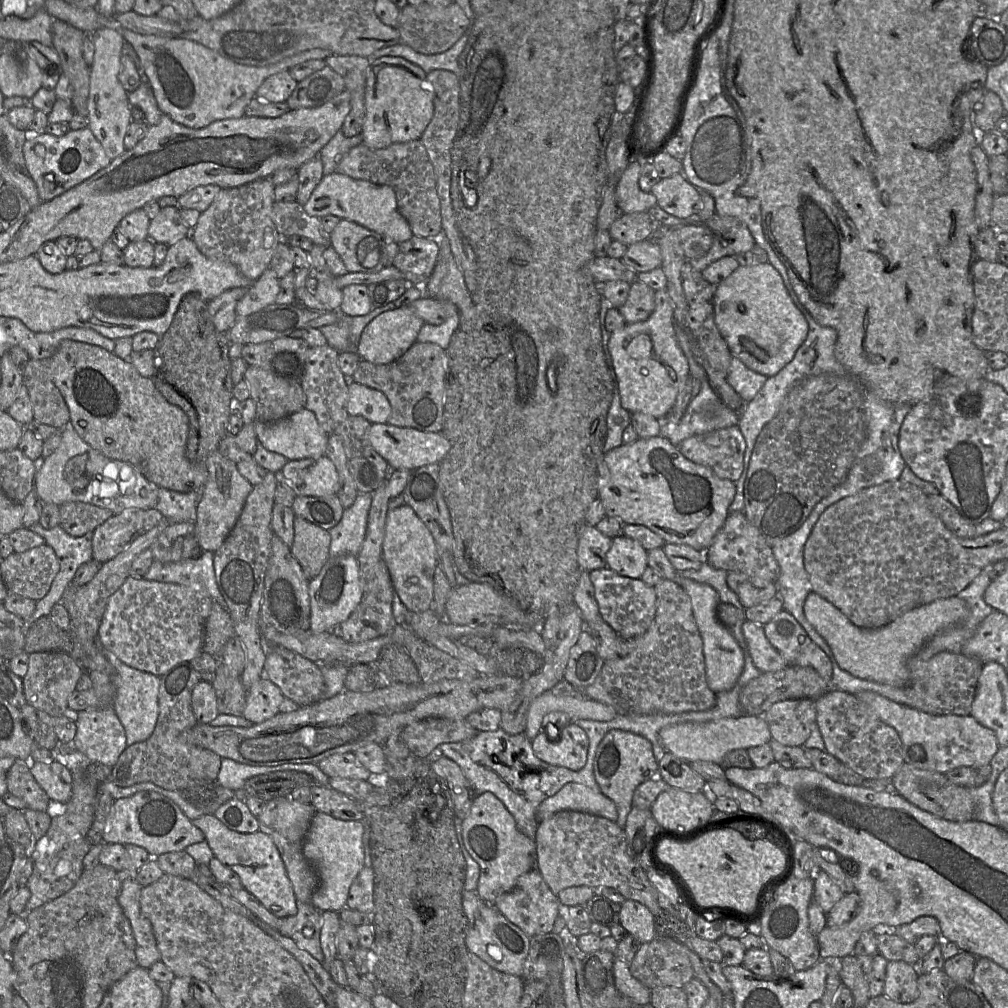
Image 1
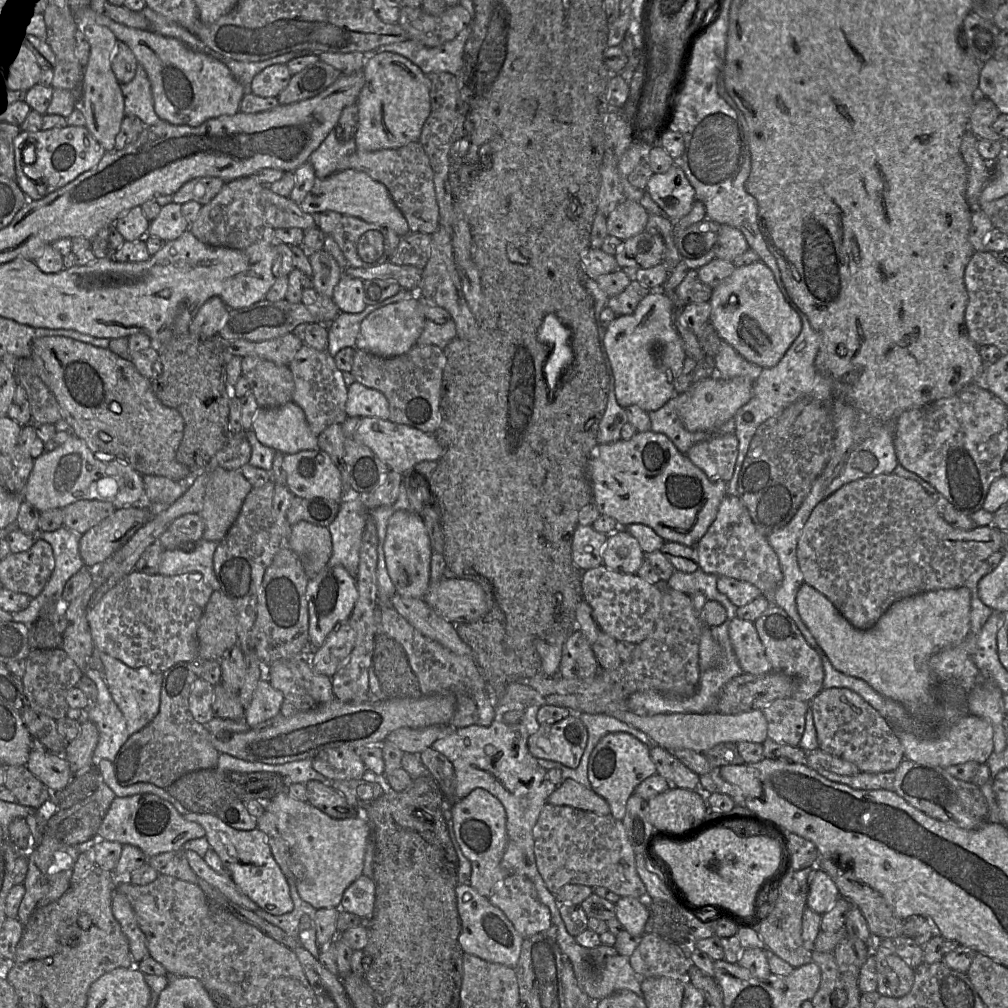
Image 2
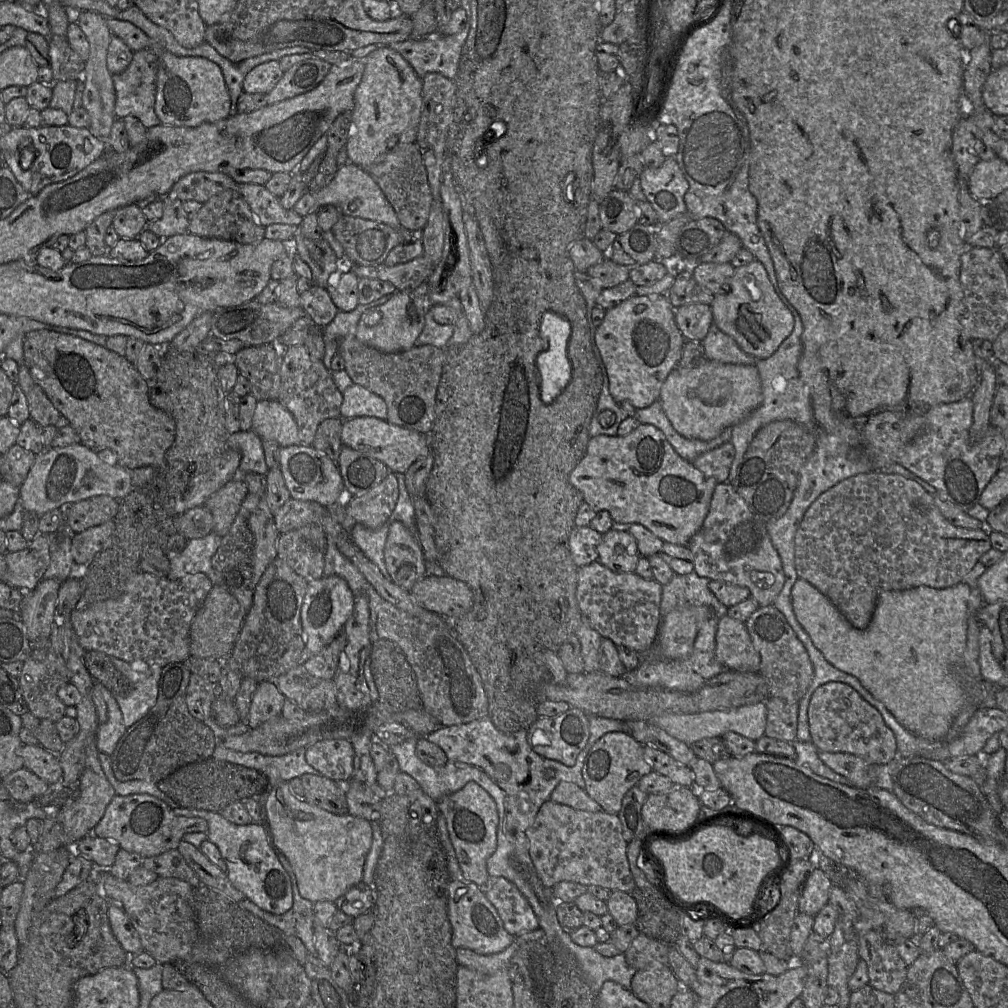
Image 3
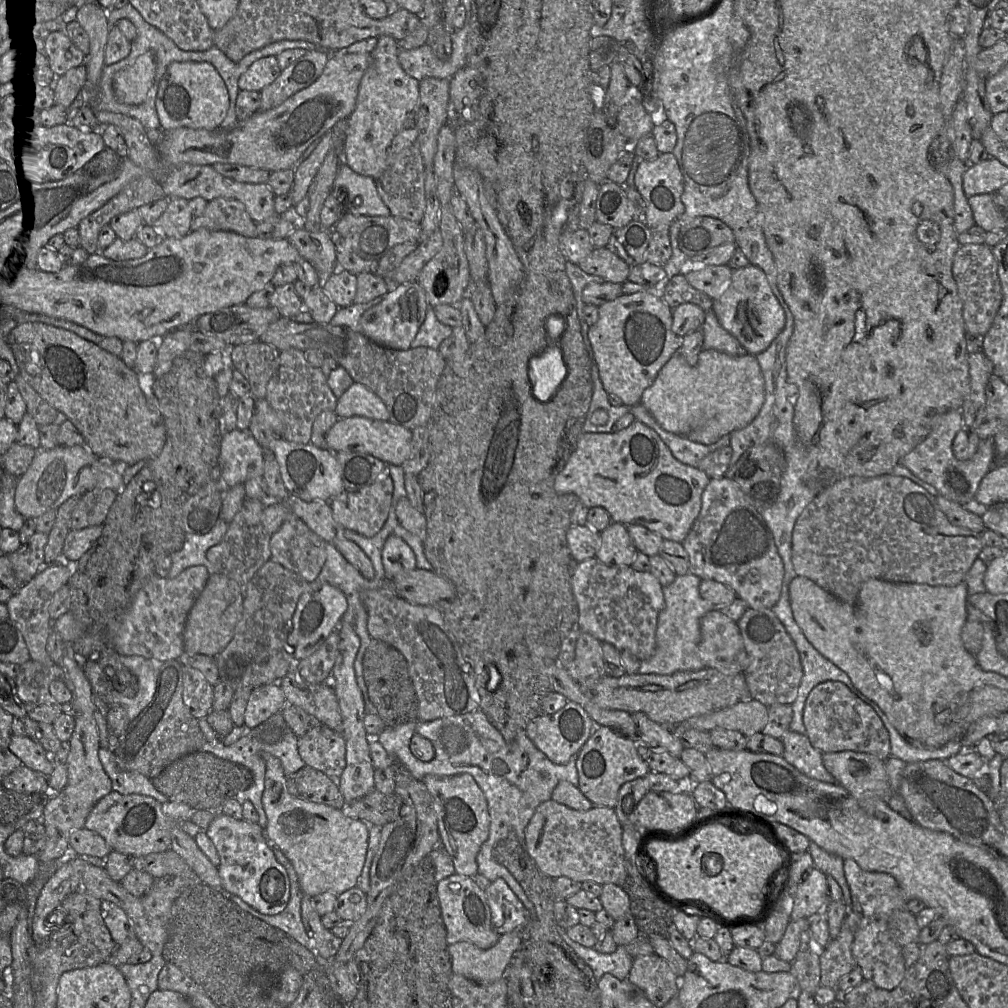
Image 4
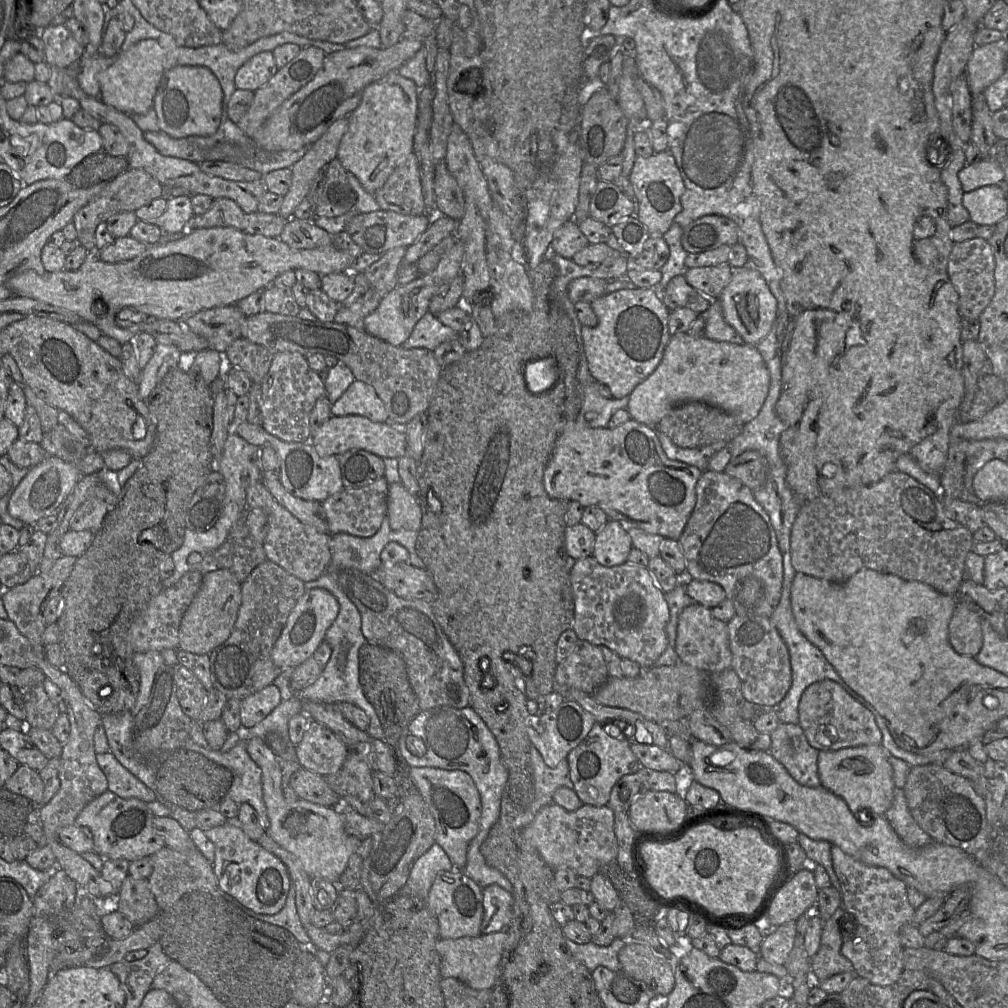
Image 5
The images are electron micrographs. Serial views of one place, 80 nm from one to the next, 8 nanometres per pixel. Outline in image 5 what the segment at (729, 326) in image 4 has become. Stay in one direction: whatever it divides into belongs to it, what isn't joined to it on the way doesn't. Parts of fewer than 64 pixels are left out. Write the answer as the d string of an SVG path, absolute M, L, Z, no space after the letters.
M749 267L733 269L730 282L719 295L723 315L745 343L755 346L770 332L776 320L777 300L760 272Z

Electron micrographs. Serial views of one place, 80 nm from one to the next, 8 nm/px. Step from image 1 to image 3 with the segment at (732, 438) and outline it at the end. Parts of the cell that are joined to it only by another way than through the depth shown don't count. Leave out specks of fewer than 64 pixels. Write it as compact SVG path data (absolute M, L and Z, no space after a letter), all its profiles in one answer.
M728 442L699 455L691 464L705 476L715 479L718 483L728 483L734 455L734 446Z

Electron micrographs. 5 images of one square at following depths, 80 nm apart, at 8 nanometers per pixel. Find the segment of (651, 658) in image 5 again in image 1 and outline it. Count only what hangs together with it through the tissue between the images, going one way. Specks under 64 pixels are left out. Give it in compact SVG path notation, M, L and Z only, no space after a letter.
M609 568L593 570L589 573L602 619L625 639L637 639L642 636L651 626L656 614L655 589L641 579L620 576Z

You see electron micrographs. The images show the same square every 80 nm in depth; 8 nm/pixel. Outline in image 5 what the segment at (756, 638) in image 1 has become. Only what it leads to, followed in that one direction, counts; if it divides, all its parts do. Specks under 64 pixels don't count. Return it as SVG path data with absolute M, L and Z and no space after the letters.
M692 604L679 616L675 652L679 663L692 666L707 673L721 672L731 668L732 654L729 647L727 623L715 618L711 608Z

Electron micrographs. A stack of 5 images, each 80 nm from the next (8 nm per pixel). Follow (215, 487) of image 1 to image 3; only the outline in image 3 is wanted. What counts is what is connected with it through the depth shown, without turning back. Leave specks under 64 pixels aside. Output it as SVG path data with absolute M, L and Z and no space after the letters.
M243 477L229 480L205 502L213 517L213 532L224 537L230 530L241 504L248 494Z

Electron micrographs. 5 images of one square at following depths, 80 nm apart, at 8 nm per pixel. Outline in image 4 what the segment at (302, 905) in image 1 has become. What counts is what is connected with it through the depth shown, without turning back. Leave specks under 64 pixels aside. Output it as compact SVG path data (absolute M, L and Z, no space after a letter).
M271 844L271 847L277 861L285 868L289 876L290 897L286 908L279 914L266 915L255 910L238 896L230 893L225 893L225 895L242 910L265 921L273 927L279 928L292 939L296 940L310 951L313 951L315 949L314 939L308 935L301 918L301 900L303 892L299 886L297 874L284 853L273 844Z

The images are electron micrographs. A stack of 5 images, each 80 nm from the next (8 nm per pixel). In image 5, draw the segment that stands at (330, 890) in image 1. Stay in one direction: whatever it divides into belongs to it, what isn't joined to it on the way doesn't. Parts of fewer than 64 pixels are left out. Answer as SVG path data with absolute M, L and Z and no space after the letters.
M259 738L250 739L246 749L262 771L263 800L269 819L266 832L276 843L300 860L310 877L322 877L336 884L350 856L361 843L360 839L346 832L340 808L325 807L300 798L295 801L287 800L283 795L279 765L282 758Z

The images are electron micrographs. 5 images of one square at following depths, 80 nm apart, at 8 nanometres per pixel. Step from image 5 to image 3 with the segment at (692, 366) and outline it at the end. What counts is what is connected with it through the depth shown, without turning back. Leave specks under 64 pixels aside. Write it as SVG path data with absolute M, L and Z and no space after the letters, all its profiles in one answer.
M701 357L695 368L677 367L664 381L658 401L673 428L687 439L709 441L747 418L762 401L755 365L723 364Z

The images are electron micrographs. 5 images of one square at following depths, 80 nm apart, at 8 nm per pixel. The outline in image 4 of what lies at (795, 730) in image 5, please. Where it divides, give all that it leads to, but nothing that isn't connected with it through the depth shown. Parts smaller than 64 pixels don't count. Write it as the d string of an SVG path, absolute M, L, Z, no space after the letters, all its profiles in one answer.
M789 730L781 738L781 741L784 746L783 759L799 772L821 782L837 783L824 767L821 758L822 753L811 745L806 735Z

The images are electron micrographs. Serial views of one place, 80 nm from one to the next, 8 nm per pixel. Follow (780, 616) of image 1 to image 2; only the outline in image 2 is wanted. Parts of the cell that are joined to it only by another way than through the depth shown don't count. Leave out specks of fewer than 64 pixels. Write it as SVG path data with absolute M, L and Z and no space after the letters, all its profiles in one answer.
M771 605L754 621L755 629L765 648L772 671L786 674L795 680L795 691L791 698L810 703L823 689L824 670L819 654L806 642L795 622L788 614Z

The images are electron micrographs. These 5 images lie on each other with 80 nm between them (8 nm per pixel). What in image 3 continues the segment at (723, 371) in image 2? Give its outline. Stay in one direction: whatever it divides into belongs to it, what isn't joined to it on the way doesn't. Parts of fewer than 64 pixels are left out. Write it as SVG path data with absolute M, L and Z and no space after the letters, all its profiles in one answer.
M713 322L702 343L703 356L723 364L754 365L756 358L746 354L729 335Z

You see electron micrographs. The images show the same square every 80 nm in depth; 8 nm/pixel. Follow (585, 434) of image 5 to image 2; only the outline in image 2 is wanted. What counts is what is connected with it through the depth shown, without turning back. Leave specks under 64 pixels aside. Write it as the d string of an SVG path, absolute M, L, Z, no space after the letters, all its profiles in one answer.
M637 432L629 440L598 445L589 461L588 477L593 492L593 503L601 515L614 518L620 526L644 524L665 542L694 547L714 521L719 505L727 495L727 484L708 478L681 454L662 433Z

